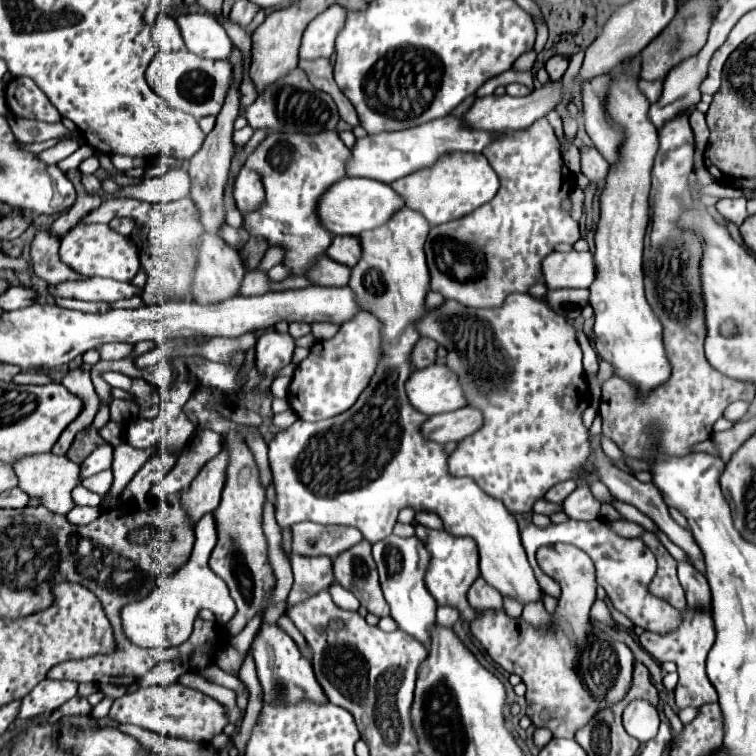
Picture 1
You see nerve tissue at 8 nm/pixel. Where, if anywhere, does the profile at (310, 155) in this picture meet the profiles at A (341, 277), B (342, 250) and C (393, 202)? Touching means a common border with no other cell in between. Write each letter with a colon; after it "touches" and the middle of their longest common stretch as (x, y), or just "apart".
A: touches (316, 265)
B: touches (330, 244)
C: touches (320, 202)

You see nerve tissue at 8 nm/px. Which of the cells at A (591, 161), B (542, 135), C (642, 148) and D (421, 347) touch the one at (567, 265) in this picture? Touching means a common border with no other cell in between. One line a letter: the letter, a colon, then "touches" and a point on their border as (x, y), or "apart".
A: apart
B: touches (541, 265)
C: touches (595, 271)
D: apart

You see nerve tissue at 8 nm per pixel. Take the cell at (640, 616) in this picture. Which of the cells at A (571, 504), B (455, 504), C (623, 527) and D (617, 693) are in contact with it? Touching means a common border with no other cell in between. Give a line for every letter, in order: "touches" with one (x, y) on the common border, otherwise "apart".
A: touches (584, 520)
B: touches (529, 563)
C: touches (618, 534)
D: touches (553, 577)

